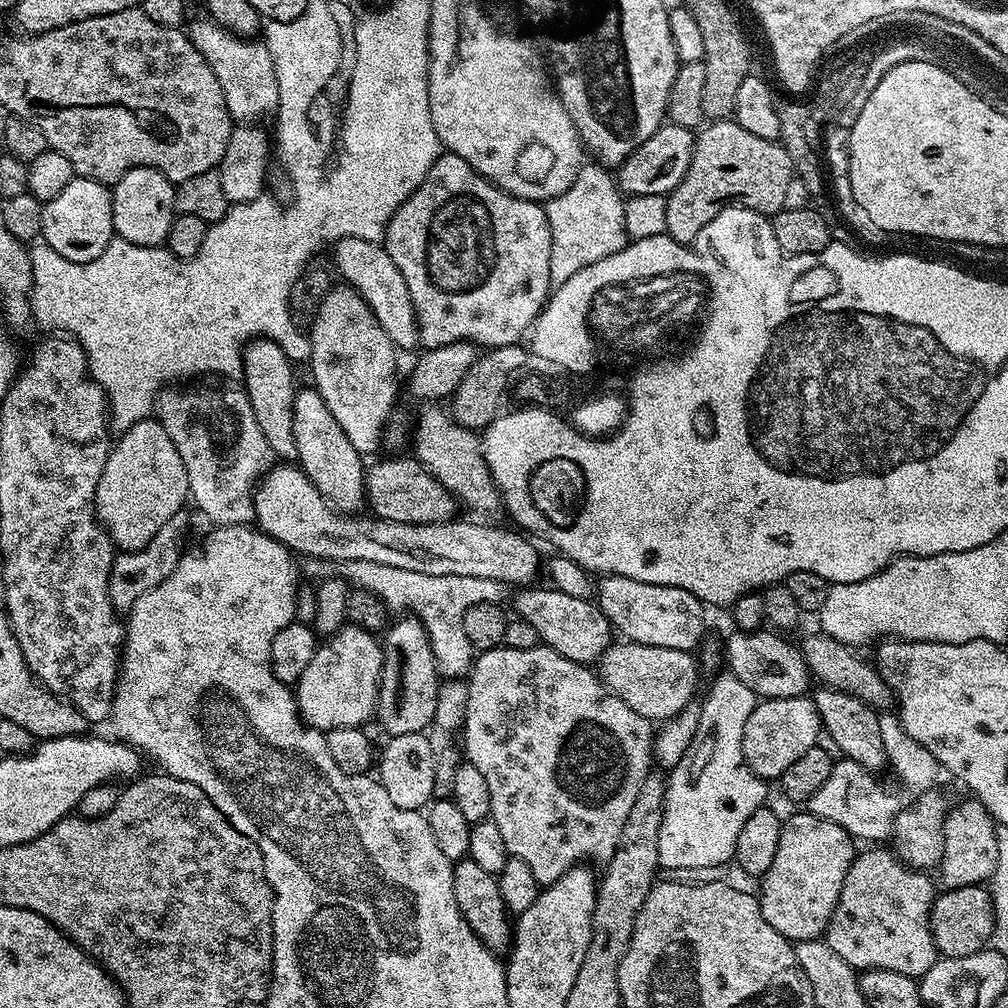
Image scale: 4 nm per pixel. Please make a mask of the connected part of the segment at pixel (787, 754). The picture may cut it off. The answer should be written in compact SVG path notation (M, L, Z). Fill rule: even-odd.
M811 695L794 696L790 698L774 698L773 700L761 699L755 710L746 718L746 726L742 730L742 754L755 776L760 776L765 782L775 781L791 764L798 762L806 750L817 747L816 739L822 729L820 715L816 709L815 699Z

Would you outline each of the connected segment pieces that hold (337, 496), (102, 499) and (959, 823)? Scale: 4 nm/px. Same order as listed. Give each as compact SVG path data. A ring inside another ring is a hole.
M302 387L293 398L293 436L297 446L297 461L310 482L333 508L345 513L355 513L359 504L365 503L364 478L366 464L363 464L362 453L350 446L346 430L338 426L338 418L330 414L330 406L315 387Z
M155 418L139 420L119 433L120 441L111 445L106 466L98 478L96 496L94 499L94 515L106 529L113 545L120 550L135 550L143 548L158 532L160 527L172 516L181 511L180 508L189 499L187 486L186 467L183 466L182 458L175 449L174 442L170 442L170 434L160 421Z
M967 799L957 808L956 805L949 807L944 818L944 856L940 859L938 872L944 875L945 889L983 885L991 880L998 866L998 843L995 837L997 823L979 800Z

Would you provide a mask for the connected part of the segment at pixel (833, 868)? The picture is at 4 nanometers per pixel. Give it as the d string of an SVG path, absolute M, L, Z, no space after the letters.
M800 810L797 816L783 821L778 842L778 854L770 862L770 870L764 873L758 899L760 909L787 940L819 940L828 931L828 923L838 906L842 894L842 882L854 859L853 837L842 826L826 822L807 810Z

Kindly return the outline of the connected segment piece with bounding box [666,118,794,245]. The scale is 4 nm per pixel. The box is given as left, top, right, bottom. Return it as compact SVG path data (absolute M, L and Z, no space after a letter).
M735 119L718 120L699 129L692 146L692 161L678 186L666 196L666 235L679 244L691 245L715 216L735 202L741 208L753 208L763 216L773 217L785 208L786 192L794 175L793 153L783 143L760 138L742 130Z

